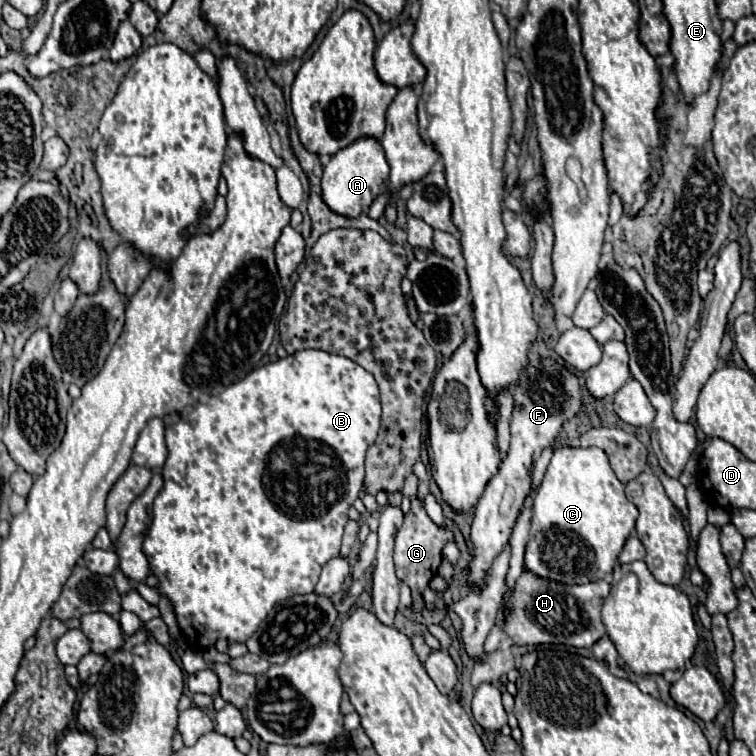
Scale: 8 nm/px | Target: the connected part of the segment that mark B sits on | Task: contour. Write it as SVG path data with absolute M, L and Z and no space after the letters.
M299 350L291 356L279 358L261 366L259 370L249 372L243 380L231 384L223 394L211 396L205 404L195 404L187 414L181 416L177 424L165 426L165 442L171 450L161 470L165 484L153 502L153 520L143 542L143 552L149 560L151 572L159 578L159 590L173 602L177 622L191 648L197 646L205 650L217 642L217 636L225 636L229 642L245 642L277 602L283 602L293 594L307 594L315 590L321 568L327 560L339 554L343 528L349 520L347 510L363 486L365 452L375 442L379 420L379 390L375 378L367 370L345 356L329 354L323 350Z

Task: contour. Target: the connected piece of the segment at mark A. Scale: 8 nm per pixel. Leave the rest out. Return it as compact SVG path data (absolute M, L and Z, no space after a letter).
M363 136L353 144L345 146L343 150L339 150L337 154L333 154L327 166L323 168L323 180L321 180L323 200L333 212L355 218L381 194L387 176L389 176L389 164L383 146L379 144L377 138Z

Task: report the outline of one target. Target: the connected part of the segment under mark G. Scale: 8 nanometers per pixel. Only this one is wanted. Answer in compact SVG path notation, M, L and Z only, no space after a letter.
M413 498L411 510L405 514L403 528L397 532L397 540L395 540L395 570L397 570L397 578L411 588L413 610L417 610L417 612L423 610L423 592L441 566L443 548L447 542L455 542L453 530L449 530L447 526L435 524L427 516L427 512L423 508L423 500Z

